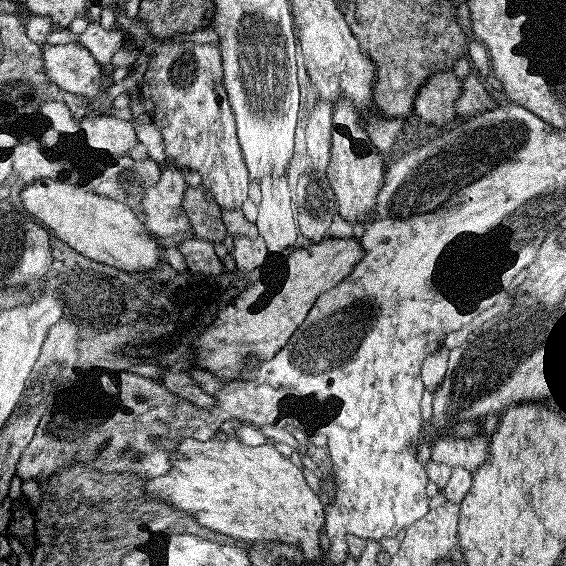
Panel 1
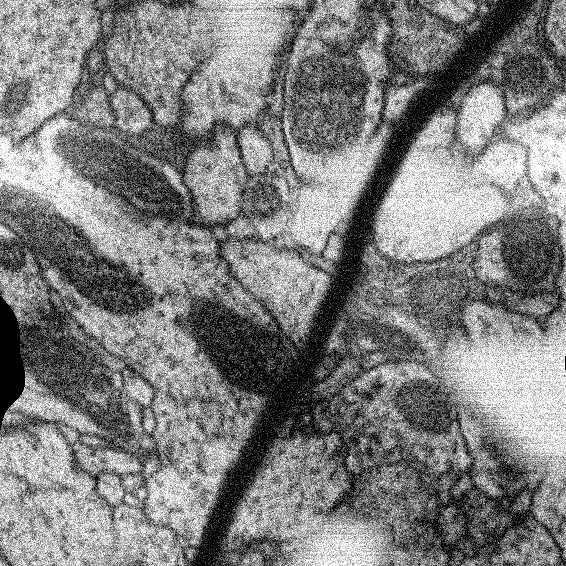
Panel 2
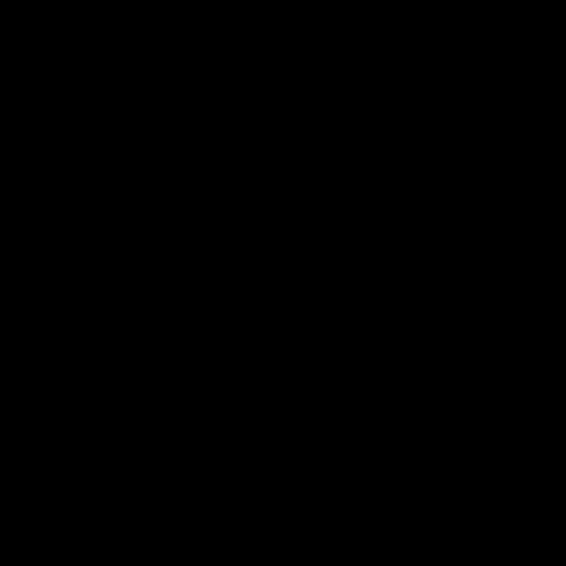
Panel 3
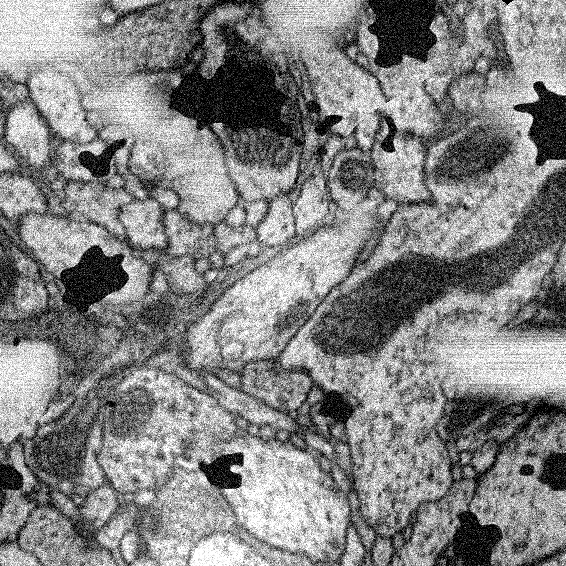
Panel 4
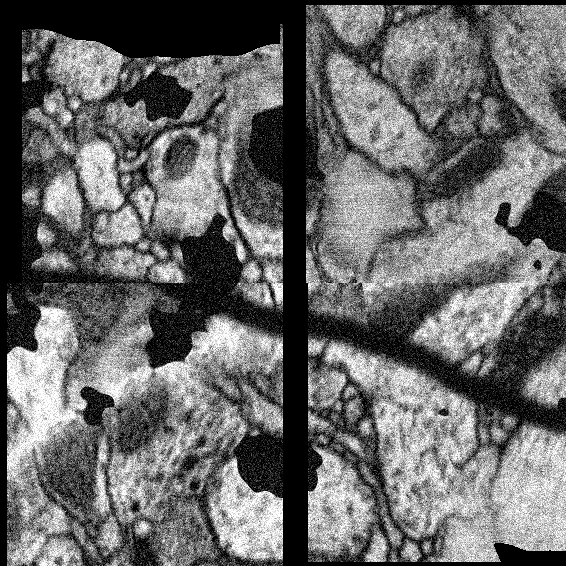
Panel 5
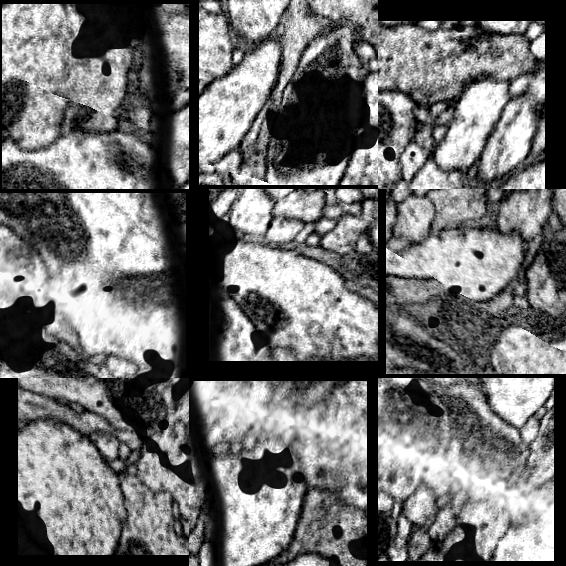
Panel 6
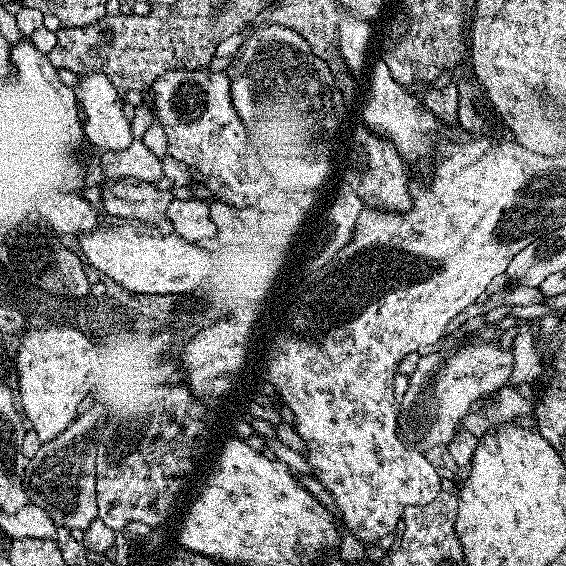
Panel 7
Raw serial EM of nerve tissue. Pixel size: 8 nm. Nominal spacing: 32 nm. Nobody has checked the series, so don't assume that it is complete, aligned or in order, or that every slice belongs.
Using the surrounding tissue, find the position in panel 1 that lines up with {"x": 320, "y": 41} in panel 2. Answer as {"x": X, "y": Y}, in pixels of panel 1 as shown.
{"x": 267, "y": 2}

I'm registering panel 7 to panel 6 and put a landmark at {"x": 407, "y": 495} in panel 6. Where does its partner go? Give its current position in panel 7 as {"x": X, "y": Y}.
{"x": 109, "y": 525}

